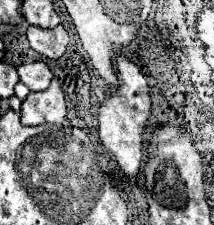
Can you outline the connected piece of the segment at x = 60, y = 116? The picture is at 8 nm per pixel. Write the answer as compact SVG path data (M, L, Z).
M56 79L50 83L46 91L28 93L28 97L22 101L20 119L24 125L62 125L66 121L66 101Z

